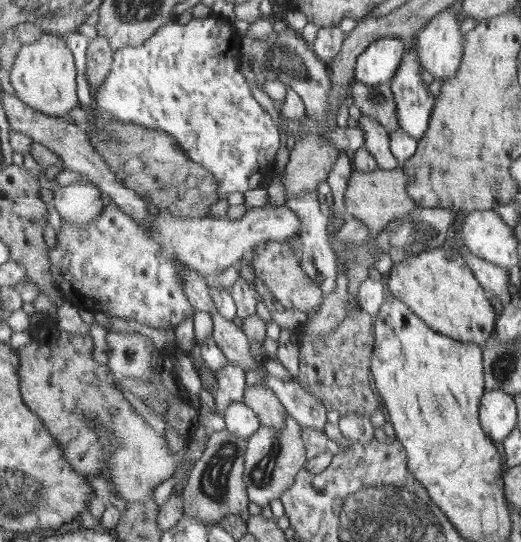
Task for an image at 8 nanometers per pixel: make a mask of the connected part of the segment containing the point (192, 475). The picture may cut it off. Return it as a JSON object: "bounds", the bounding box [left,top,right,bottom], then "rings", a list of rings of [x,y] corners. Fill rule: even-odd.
{"bounds":[183,429,250,525],"rings":[[[224,429],[212,432],[204,449],[203,458],[199,459],[188,475],[188,482],[183,491],[184,511],[183,515],[197,517],[200,521],[204,521],[206,525],[224,524],[229,518],[237,518],[238,513],[248,511],[248,503],[250,503],[249,493],[246,489],[244,481],[245,472],[245,455],[247,452],[249,440],[242,439],[234,435],[230,430]]]}

